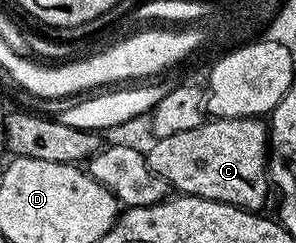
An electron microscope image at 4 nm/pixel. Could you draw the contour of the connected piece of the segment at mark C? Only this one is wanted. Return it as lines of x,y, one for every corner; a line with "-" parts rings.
260,117
213,118
187,132
156,139
147,150
149,166
163,176
174,191
193,194
216,202
226,202
254,212
271,198
267,177
267,155
270,153
269,132

